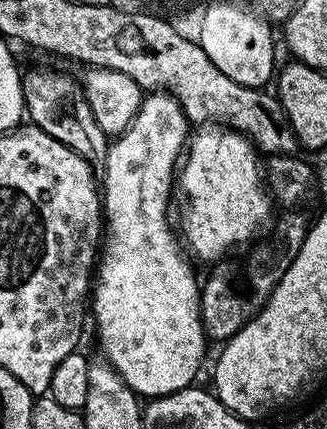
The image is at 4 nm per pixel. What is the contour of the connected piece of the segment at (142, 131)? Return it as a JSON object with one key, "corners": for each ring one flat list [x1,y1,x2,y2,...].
{"corners":[[170,93,148,94,127,130,108,146,107,172,101,175,105,238,93,279,93,307,95,303,99,347,103,350,102,358,140,397,168,395,192,386,196,382,195,374,203,363,205,336,199,316,201,283,198,278,195,280,192,260,185,254,180,236,176,232,175,236,167,224,167,198,170,195,172,198,173,176,188,143,187,114,179,102]]}

